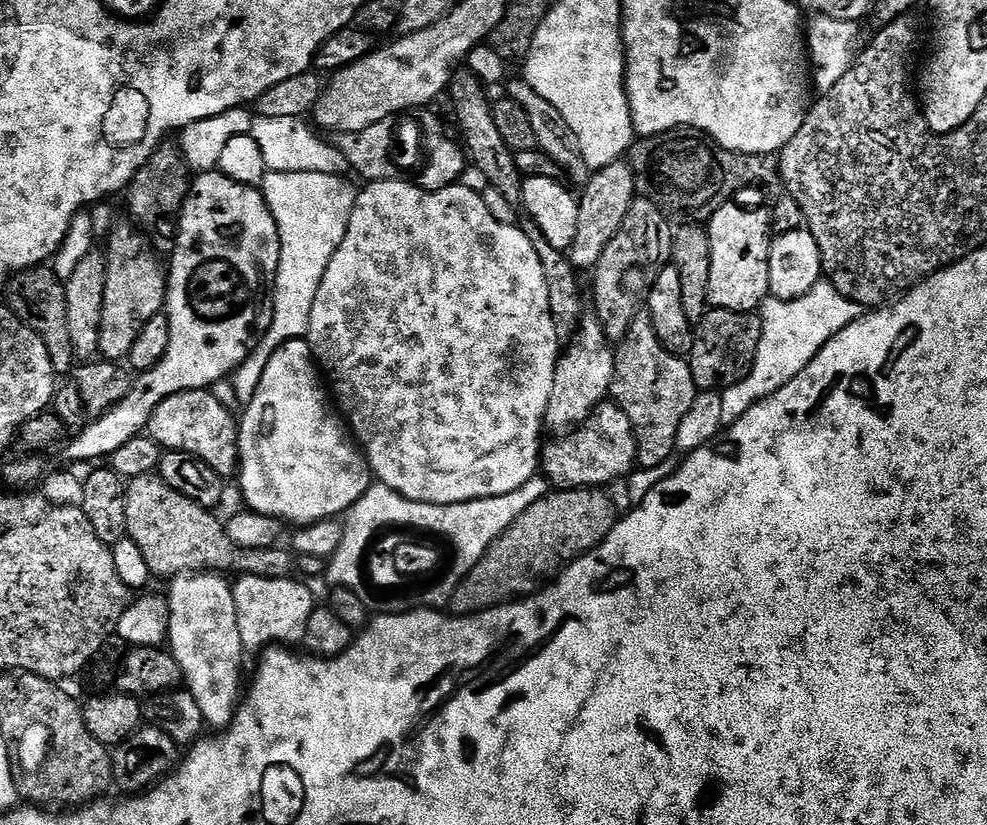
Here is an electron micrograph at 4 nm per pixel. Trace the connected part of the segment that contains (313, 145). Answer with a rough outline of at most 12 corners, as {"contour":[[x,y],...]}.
{"contour":[[256,116],[269,172],[347,177],[346,154],[304,118]]}

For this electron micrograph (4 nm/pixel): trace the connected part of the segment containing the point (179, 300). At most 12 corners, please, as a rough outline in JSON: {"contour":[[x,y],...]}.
{"contour":[[193,179],[167,265],[170,346],[69,439],[110,458],[166,398],[270,330],[278,226],[259,187]]}

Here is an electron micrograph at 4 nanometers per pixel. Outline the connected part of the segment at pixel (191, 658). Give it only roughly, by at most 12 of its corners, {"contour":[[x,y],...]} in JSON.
{"contour":[[177,576],[167,647],[209,729],[242,703],[232,584]]}

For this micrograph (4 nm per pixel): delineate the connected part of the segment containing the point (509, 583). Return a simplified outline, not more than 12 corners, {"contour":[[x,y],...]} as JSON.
{"contour":[[604,488],[549,491],[453,590],[473,616],[540,591],[614,530]]}

